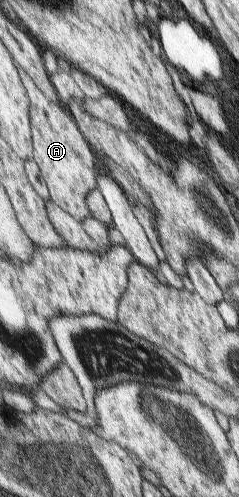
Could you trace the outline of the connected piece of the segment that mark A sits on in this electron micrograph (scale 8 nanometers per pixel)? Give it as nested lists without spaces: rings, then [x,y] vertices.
[[[18,68],[18,71],[27,91],[27,97],[30,98],[33,158],[45,179],[50,201],[81,222],[91,216],[85,201],[88,193],[97,188],[94,151],[83,137],[69,110],[61,103],[49,101],[23,69]]]

